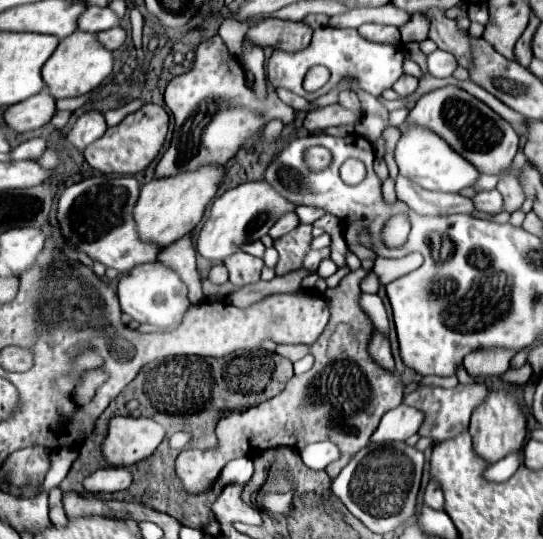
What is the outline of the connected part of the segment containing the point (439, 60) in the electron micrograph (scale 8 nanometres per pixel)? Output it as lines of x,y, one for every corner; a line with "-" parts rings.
435,50
427,56
427,64
429,64
429,72
435,76
435,78
449,78
455,68
457,68
457,60
443,52
443,50

